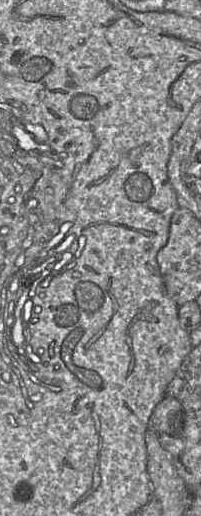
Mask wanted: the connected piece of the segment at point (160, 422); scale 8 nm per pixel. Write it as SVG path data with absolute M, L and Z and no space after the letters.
M166 395L155 407L149 420L148 429L158 435L178 436L183 429L184 411L181 403Z

